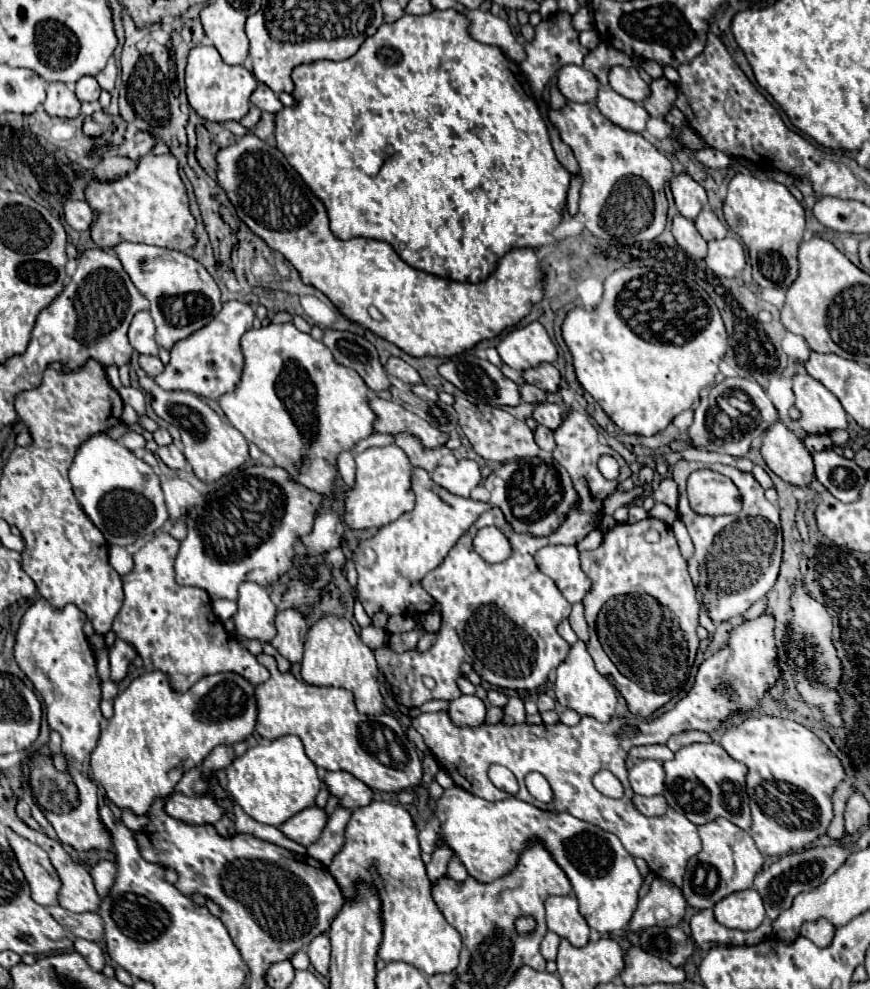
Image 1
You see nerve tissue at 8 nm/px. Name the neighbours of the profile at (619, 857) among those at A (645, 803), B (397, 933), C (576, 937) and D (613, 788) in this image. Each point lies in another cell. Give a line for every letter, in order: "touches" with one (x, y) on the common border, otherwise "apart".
A: apart
B: touches (418, 842)
C: touches (580, 912)
D: apart

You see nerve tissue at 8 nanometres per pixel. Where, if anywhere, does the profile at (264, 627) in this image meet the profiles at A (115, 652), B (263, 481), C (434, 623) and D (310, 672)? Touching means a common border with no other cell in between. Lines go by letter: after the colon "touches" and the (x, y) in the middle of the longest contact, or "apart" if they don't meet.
A: apart
B: touches (254, 582)
C: apart
D: apart

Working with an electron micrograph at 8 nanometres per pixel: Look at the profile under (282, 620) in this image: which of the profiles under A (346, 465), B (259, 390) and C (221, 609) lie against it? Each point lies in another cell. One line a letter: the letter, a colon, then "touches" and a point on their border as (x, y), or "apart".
A: apart
B: touches (292, 608)
C: apart

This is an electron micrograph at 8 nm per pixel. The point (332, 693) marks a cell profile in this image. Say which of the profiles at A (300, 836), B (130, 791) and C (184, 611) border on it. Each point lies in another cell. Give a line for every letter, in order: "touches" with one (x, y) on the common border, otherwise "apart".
A: apart
B: touches (256, 715)
C: touches (266, 668)

